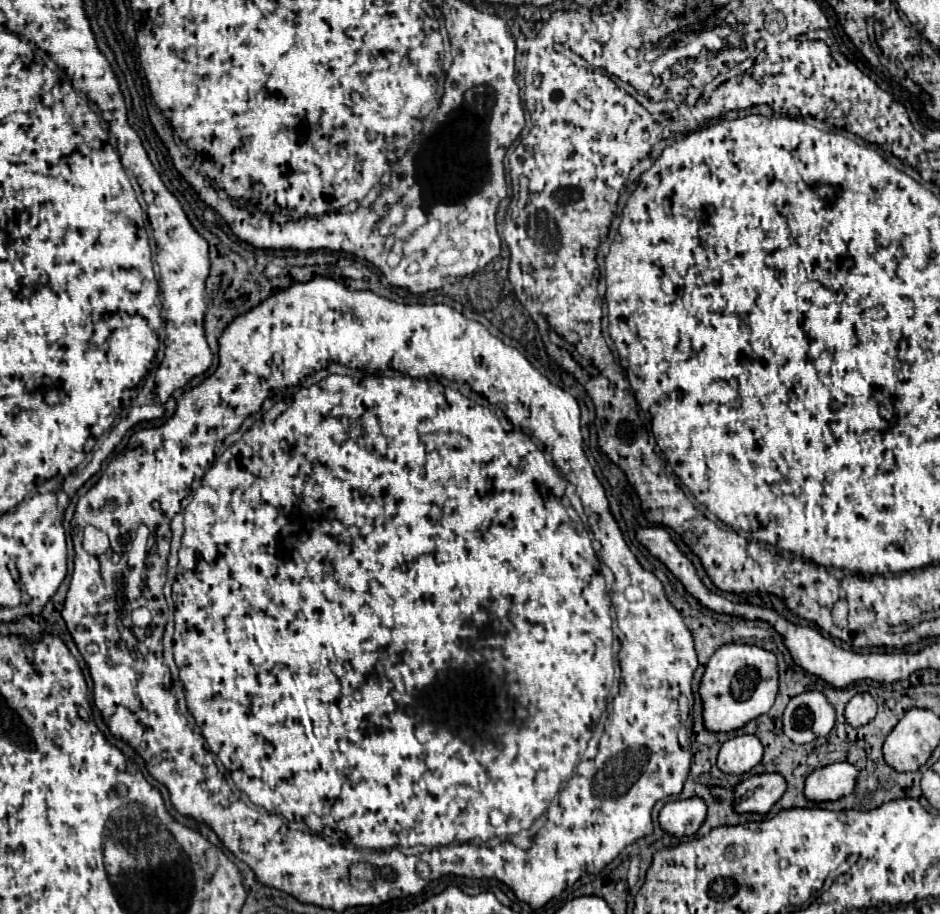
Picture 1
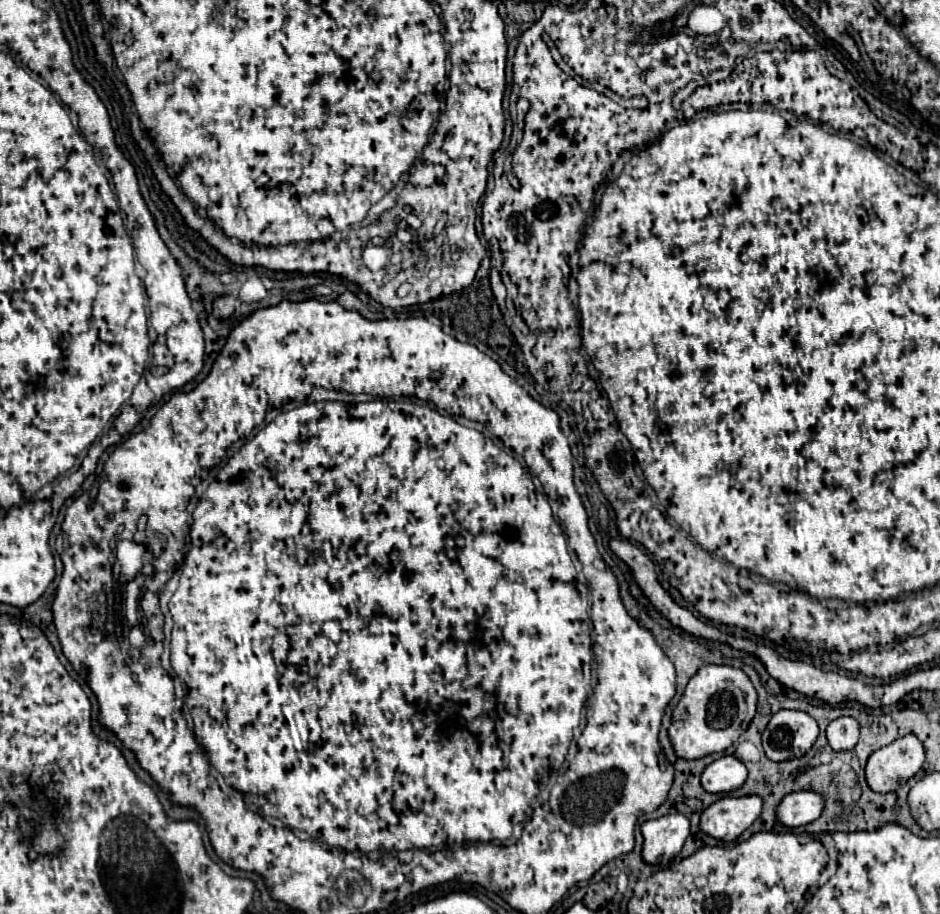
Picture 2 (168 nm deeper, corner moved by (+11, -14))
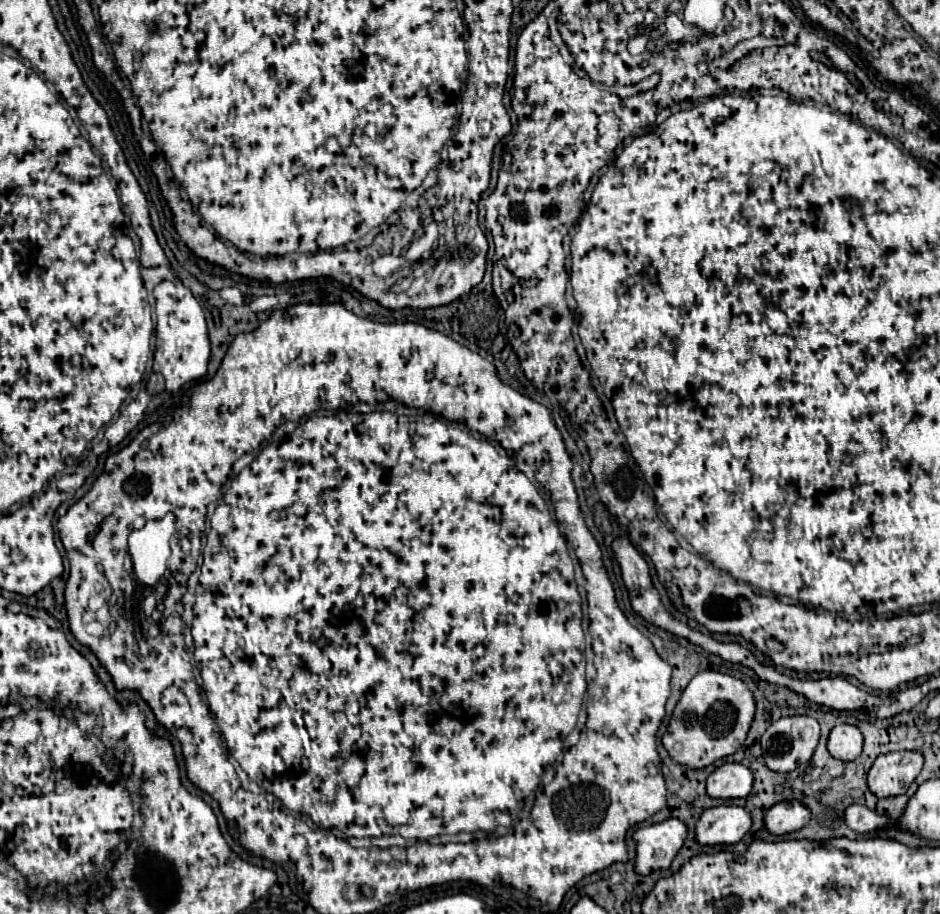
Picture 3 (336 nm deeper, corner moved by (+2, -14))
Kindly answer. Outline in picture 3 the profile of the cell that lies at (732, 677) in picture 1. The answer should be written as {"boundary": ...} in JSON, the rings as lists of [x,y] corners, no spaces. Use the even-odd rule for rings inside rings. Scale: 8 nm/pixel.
{"boundary":[[[705,670],[699,672],[683,690],[683,696],[669,720],[669,728],[663,734],[663,746],[677,764],[703,768],[715,760],[735,754],[743,746],[753,724],[753,716],[755,698],[743,680],[715,670]]]}

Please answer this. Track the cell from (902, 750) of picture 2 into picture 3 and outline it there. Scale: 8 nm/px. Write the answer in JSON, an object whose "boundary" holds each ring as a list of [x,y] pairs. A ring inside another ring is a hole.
{"boundary":[[[915,750],[881,754],[869,770],[869,788],[879,798],[905,794],[923,768],[923,756]]]}

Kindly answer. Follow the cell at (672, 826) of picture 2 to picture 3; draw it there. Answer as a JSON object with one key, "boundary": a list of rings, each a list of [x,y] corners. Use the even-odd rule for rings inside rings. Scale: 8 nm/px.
{"boundary":[[[669,818],[665,822],[639,828],[633,838],[637,842],[635,870],[639,874],[649,874],[671,866],[687,838],[687,826],[677,818]]]}

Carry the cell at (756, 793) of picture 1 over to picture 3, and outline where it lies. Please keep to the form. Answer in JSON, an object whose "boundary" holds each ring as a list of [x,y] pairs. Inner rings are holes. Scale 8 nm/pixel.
{"boundary":[[[717,806],[701,814],[697,822],[697,842],[699,844],[737,844],[749,830],[753,818],[749,810],[741,806]]]}

